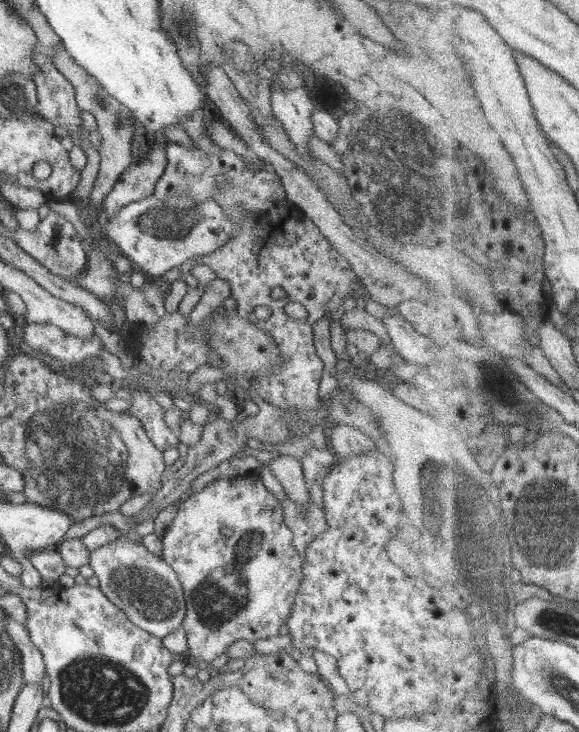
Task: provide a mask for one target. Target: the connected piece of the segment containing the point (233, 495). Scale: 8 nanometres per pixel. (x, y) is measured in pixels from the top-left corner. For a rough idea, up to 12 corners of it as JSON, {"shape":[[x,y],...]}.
{"shape":[[254,476],[188,497],[162,538],[190,663],[279,635],[302,557]]}

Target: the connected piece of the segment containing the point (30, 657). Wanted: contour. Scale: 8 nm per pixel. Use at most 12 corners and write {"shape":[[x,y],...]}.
{"shape":[[6,614],[5,632],[21,655],[25,684],[47,674],[42,654],[20,622]]}

